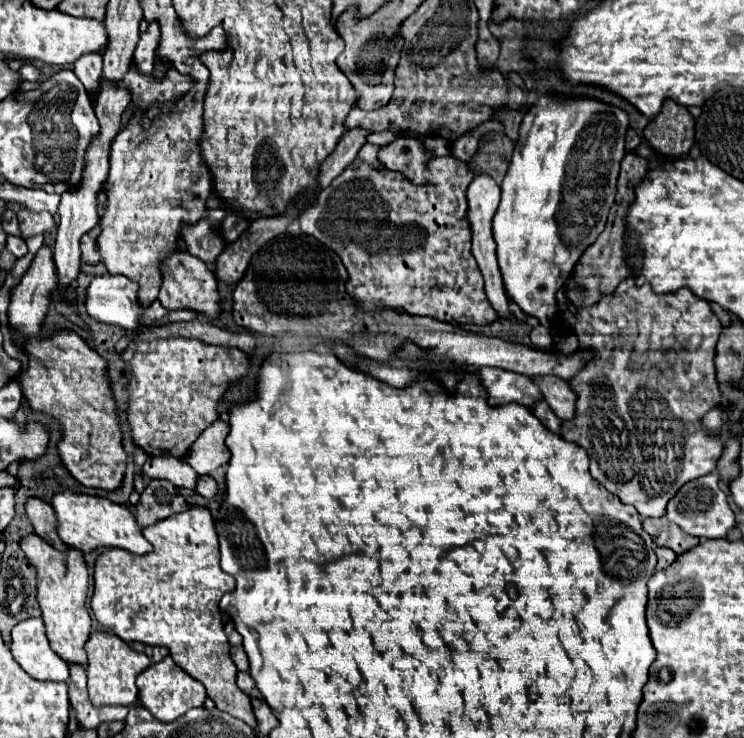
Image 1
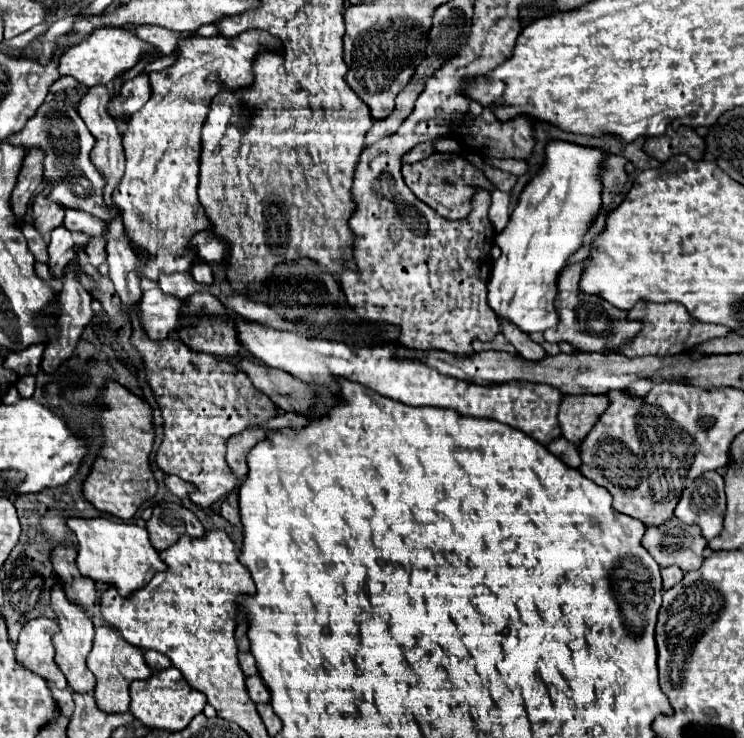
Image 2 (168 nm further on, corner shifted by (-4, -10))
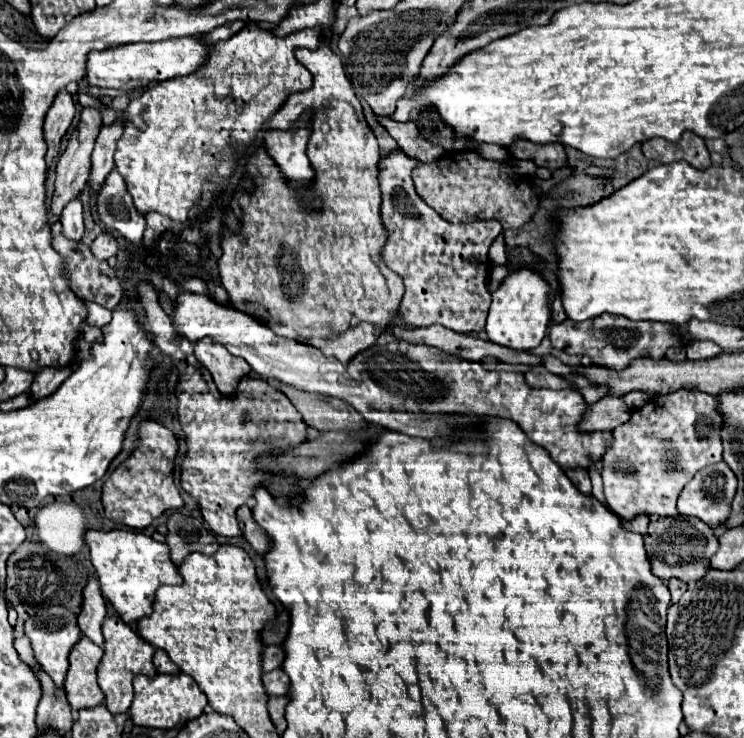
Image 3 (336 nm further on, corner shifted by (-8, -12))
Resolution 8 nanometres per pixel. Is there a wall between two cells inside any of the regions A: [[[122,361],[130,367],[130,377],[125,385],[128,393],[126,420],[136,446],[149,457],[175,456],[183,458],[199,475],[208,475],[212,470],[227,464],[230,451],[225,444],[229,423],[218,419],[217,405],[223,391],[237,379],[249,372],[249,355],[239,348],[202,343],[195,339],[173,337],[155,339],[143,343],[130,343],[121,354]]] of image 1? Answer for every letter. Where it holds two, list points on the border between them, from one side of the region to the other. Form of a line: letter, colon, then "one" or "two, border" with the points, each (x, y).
A: two, border (217, 419), (193, 441), (183, 457)

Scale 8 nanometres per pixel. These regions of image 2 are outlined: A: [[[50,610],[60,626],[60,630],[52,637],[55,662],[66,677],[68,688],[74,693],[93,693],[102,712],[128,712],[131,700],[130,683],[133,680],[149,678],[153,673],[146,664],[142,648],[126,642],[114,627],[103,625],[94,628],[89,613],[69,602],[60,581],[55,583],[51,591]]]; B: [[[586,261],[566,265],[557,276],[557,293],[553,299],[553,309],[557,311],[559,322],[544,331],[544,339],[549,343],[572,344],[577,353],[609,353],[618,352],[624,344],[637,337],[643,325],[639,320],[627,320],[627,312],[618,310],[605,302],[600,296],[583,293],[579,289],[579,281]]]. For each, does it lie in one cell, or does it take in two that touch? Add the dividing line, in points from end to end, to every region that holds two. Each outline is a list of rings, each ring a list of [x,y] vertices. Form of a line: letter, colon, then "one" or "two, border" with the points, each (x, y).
A: two, border (95, 628), (92, 645), (86, 656), (87, 668), (95, 678), (93, 692)
B: one

